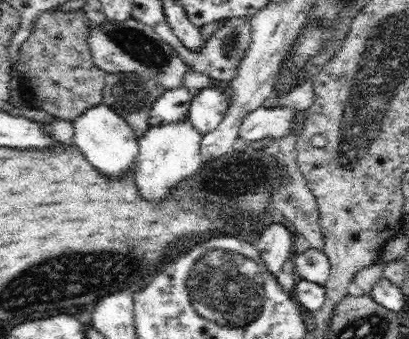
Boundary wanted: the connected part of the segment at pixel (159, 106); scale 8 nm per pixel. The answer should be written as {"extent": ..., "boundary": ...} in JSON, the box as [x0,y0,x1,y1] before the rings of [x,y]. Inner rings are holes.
{"extent":[148,86,194,126],"boundary":[[[182,86],[180,88],[165,90],[164,94],[157,98],[148,112],[150,126],[164,126],[184,120],[189,114],[190,102],[194,91]]]}

